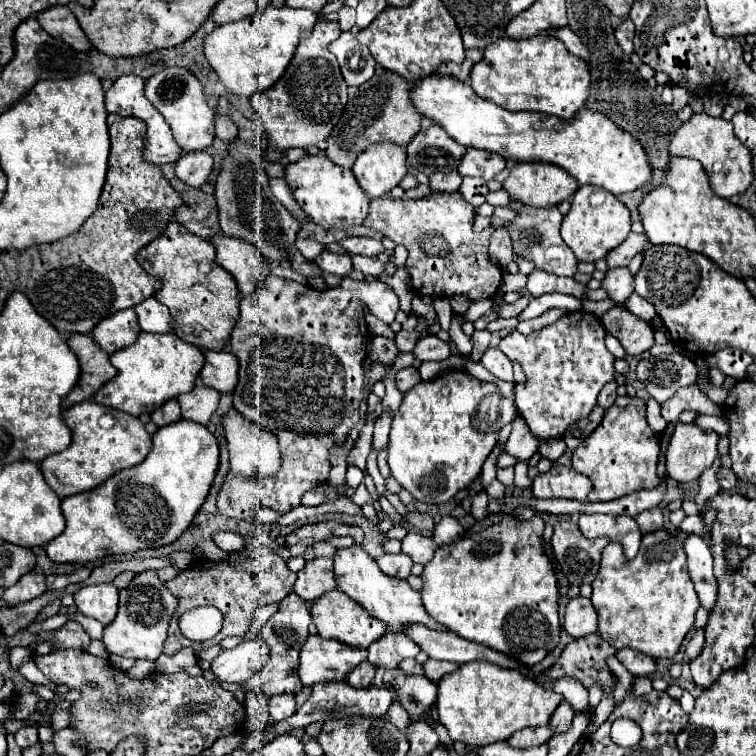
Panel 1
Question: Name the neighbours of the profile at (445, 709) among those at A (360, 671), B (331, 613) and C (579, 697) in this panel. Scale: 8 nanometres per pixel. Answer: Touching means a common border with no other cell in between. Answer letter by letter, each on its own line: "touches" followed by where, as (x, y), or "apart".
A: apart
B: apart
C: touches (558, 693)

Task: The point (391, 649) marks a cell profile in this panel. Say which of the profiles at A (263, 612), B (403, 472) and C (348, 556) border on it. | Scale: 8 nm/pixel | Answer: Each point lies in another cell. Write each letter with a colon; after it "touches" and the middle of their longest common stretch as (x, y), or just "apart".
A: apart
B: apart
C: touches (396, 632)

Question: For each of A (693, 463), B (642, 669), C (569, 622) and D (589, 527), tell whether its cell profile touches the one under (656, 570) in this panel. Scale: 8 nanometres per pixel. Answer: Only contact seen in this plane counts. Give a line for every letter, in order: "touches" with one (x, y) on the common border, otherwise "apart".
A: apart
B: touches (638, 651)
C: touches (596, 613)
D: touches (622, 548)

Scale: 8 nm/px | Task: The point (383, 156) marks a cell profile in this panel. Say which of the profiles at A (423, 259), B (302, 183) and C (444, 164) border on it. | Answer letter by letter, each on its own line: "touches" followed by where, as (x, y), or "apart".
A: touches (379, 196)
B: touches (358, 185)
C: touches (406, 155)

